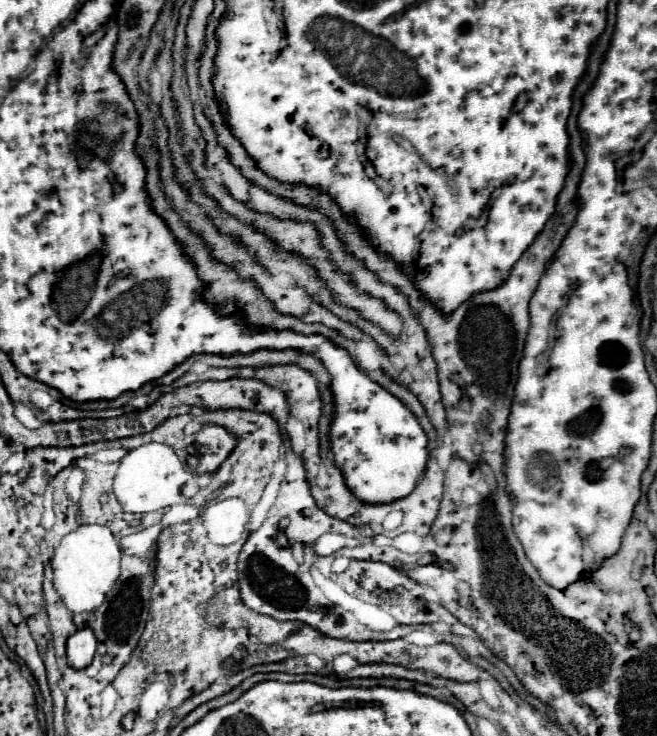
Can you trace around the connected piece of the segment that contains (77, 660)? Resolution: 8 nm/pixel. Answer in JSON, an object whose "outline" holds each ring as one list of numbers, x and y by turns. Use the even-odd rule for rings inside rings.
{"outline":[[89,627,77,631,67,641,67,661,73,669,89,667,97,649,97,639]]}

